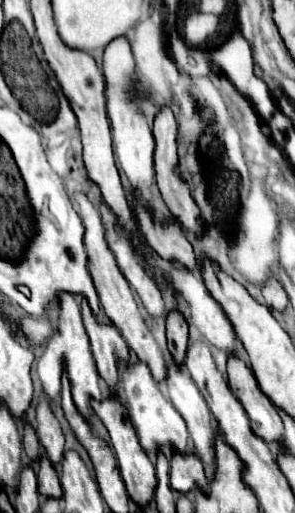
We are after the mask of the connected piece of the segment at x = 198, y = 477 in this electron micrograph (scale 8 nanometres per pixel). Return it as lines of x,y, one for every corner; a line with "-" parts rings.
173,452
169,474
171,474
171,488
179,494
189,494
195,490
201,490
201,492
209,490
209,484
203,472
203,464
193,454
181,456

